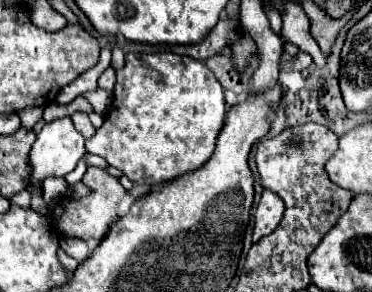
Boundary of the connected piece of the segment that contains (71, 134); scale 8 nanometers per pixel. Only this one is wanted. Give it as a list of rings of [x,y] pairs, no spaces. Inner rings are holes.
[[[62,117],[62,119],[54,119],[50,123],[46,123],[42,127],[42,131],[38,133],[32,149],[30,149],[30,155],[28,155],[28,165],[30,165],[30,181],[28,181],[28,191],[32,195],[30,199],[30,205],[40,211],[40,215],[46,215],[48,211],[48,205],[44,203],[42,199],[42,193],[38,189],[34,189],[36,185],[42,185],[44,179],[48,177],[64,177],[68,175],[70,171],[74,171],[76,163],[84,157],[86,149],[84,149],[84,137],[74,129],[74,123],[70,117]]]

